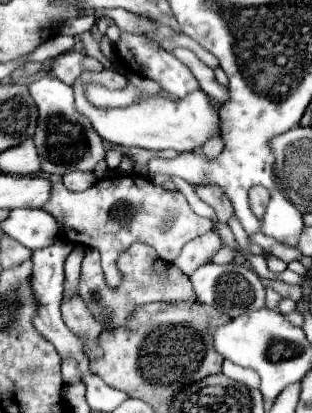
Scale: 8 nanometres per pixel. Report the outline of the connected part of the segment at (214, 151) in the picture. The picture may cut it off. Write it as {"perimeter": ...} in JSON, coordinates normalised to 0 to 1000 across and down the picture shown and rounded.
{"perimeter":[[[702,332],[676,334],[651,356],[651,368],[670,378],[670,383],[689,383],[708,370],[715,361],[715,344]]]}

